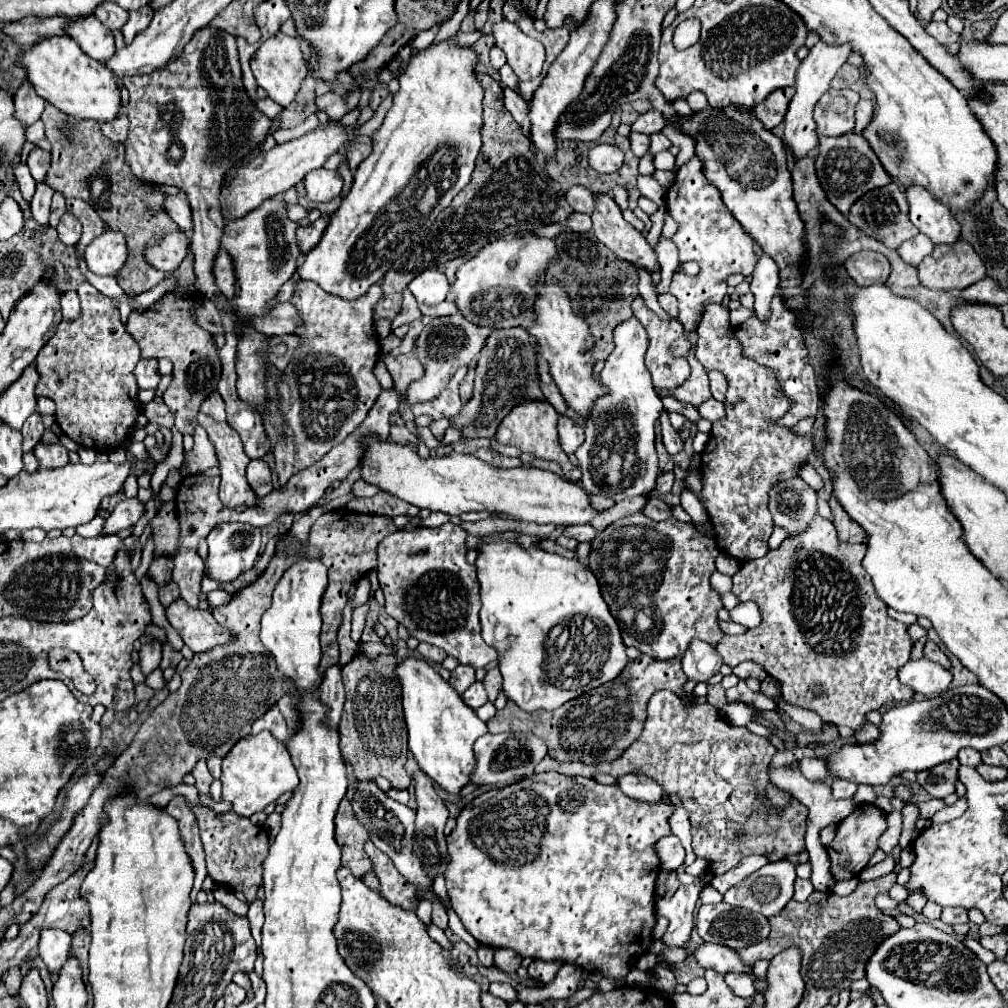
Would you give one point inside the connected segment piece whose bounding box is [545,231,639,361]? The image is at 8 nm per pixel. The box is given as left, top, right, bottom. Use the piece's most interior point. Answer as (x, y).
(602, 287)

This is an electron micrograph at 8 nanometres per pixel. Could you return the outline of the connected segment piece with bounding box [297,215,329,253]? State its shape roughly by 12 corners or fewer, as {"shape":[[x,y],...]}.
{"shape":[[329,217],[297,227],[301,253],[319,243]]}

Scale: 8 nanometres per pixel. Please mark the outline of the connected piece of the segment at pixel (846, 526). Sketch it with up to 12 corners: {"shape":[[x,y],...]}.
{"shape":[[829,499],[835,529],[845,543],[867,543],[859,523],[853,523],[837,499]]}

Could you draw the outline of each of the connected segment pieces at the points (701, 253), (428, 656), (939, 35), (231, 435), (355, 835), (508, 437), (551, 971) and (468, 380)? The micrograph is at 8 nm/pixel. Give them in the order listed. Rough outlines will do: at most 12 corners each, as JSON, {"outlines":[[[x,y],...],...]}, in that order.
{"outlines":[[[697,155],[679,167],[667,211],[679,225],[675,357],[687,359],[703,307],[729,275],[751,275],[753,239],[737,225]],[[419,643],[417,651],[429,663],[441,663],[445,651],[429,643]],[[927,23],[925,29],[943,45],[961,39],[947,23]],[[199,413],[221,467],[225,507],[257,505],[245,479],[251,461],[227,423]],[[347,799],[335,815],[341,865],[357,879],[373,871],[363,851],[369,839]],[[547,401],[521,403],[495,441],[559,463],[577,483],[581,471],[559,447],[559,413]],[[533,961],[529,977],[547,985],[555,979],[559,961]],[[469,367],[461,381],[461,401],[467,403],[473,393],[475,369]]]}

